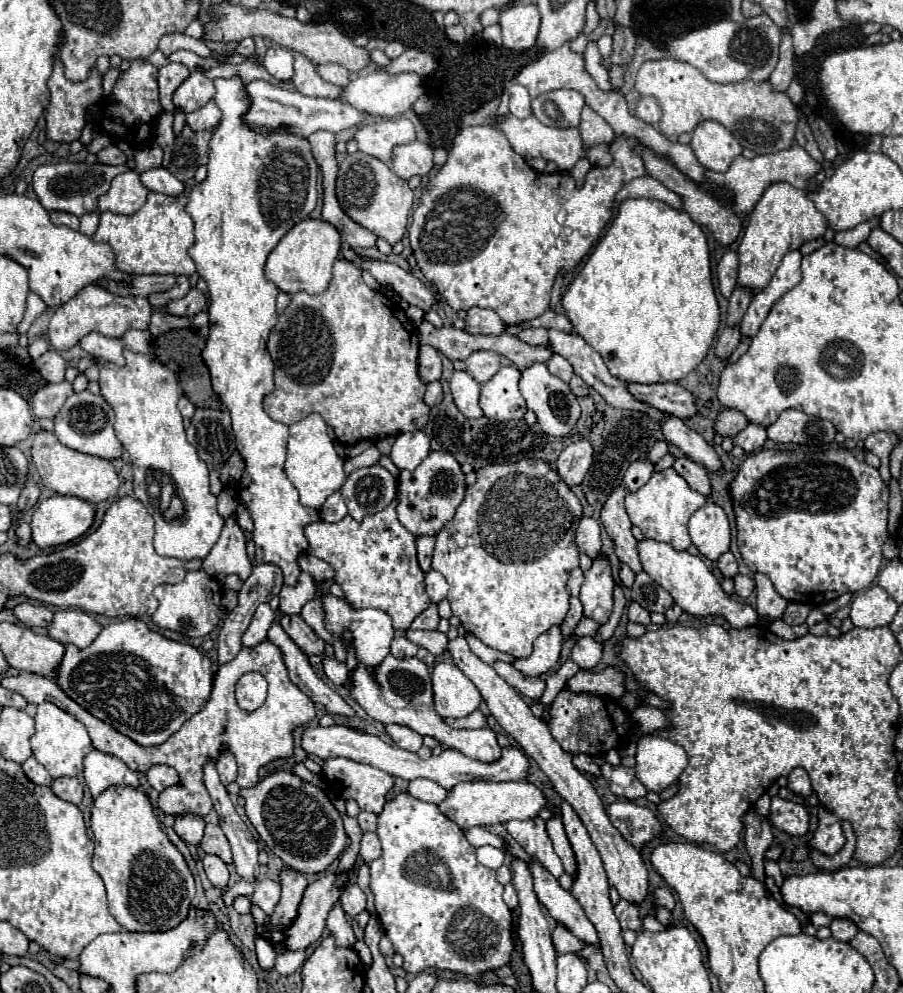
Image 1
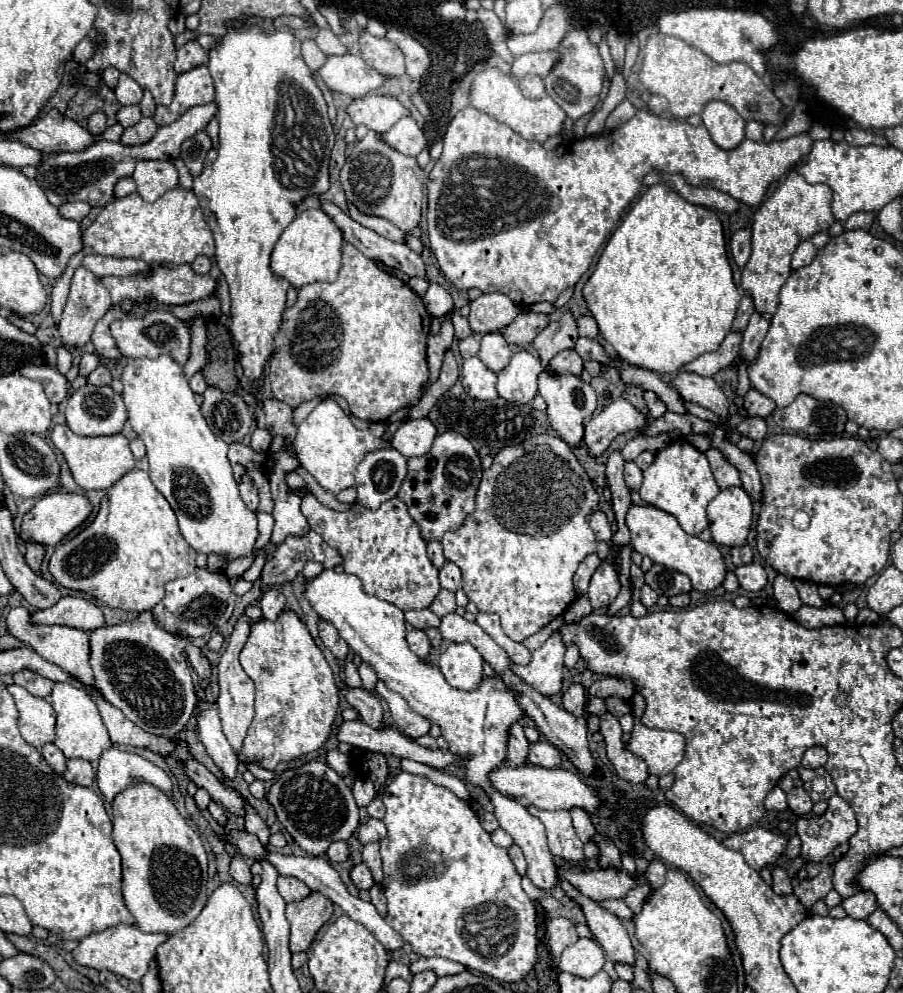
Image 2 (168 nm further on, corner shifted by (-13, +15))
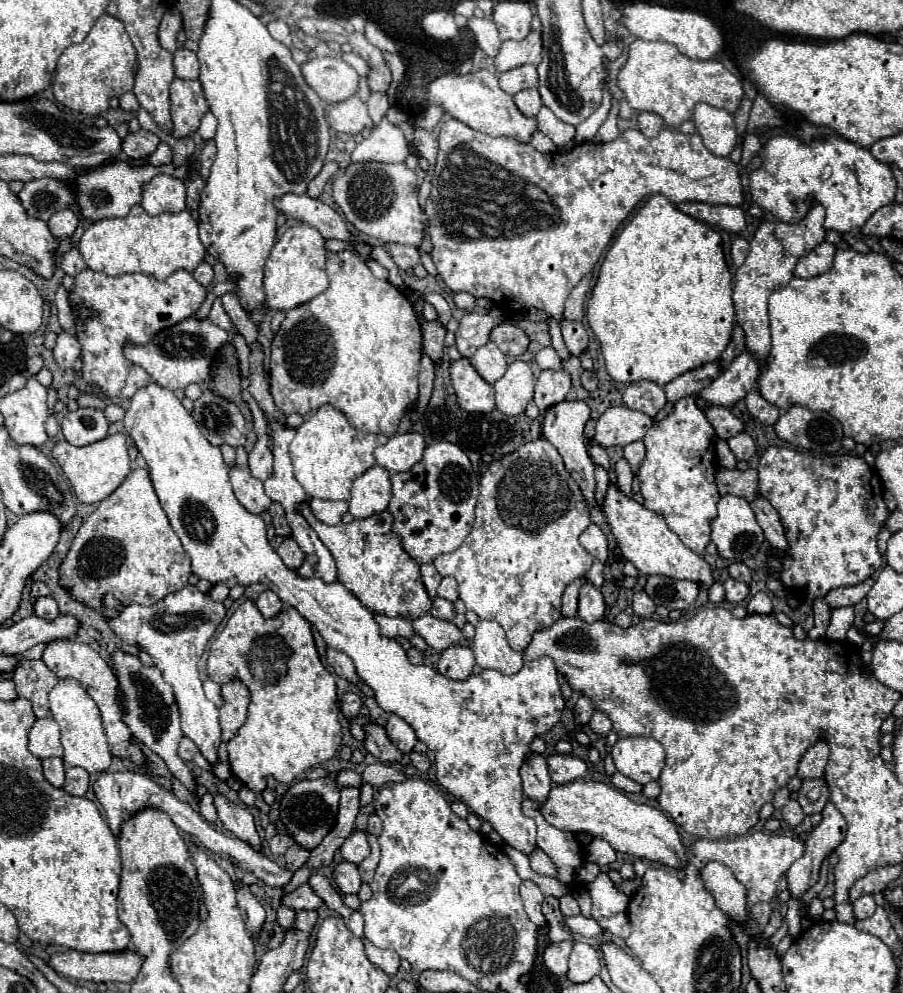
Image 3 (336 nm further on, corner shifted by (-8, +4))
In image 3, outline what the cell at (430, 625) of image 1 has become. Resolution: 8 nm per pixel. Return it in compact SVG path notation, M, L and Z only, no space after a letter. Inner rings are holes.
M434 598L434 604L430 608L430 614L436 616L436 618L442 618L442 620L452 620L456 616L452 602L448 602L444 598Z

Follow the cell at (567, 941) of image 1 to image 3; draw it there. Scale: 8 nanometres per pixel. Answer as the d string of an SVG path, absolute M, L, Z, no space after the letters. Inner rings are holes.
M564 940L560 944L550 944L544 952L544 964L546 968L556 974L556 976L564 976L568 972L568 956L572 950L572 942Z

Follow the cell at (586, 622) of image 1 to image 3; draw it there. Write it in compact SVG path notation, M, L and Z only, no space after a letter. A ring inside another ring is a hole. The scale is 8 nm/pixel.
M598 466L598 468L596 468L596 500L598 500L598 504L602 504L602 500L604 500L604 496L606 496L608 484L610 484L608 472L606 472L602 466Z

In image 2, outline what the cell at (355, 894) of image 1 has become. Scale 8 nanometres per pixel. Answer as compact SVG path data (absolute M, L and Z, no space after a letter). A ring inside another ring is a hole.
M365 863L355 865L349 875L351 875L351 881L353 881L353 885L357 889L371 889L371 885L375 885L373 875L371 875L371 871L369 871L369 867Z

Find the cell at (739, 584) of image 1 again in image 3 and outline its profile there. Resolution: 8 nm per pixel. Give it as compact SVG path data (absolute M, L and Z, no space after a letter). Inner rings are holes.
M728 578L728 580L724 582L724 590L726 590L726 600L728 600L728 602L734 602L734 604L742 602L742 600L748 596L748 592L750 592L748 584L738 582L738 580L732 580L732 578Z

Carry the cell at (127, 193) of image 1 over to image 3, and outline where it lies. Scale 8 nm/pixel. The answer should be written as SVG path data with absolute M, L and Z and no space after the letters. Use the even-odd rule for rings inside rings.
M168 174L154 176L144 186L142 208L150 216L158 216L162 212L178 214L178 212L186 210L186 186L184 186L184 182L174 178L174 176L168 176Z

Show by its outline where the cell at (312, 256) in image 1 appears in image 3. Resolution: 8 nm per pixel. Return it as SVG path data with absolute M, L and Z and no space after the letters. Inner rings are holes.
M304 222L286 228L280 240L274 244L264 266L266 304L272 310L288 312L304 302L310 302L314 296L318 296L328 288L328 276L324 266L326 266L326 250L322 234Z

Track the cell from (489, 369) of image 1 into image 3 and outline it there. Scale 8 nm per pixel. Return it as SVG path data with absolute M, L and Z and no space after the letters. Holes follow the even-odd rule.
M488 342L484 346L480 346L474 356L470 358L472 366L476 368L476 372L488 382L494 384L498 378L504 376L506 368L508 368L508 360L506 356L498 350L498 346L494 342Z

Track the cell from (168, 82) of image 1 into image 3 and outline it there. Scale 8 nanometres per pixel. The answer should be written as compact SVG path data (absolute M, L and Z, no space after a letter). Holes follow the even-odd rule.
M180 46L174 52L174 72L178 78L198 78L200 64L198 64L196 54Z

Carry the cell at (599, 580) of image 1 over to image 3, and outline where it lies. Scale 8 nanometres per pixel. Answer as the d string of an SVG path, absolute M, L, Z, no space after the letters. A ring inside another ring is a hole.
M586 582L580 588L580 596L578 596L578 616L588 624L592 624L602 620L604 612L606 612L606 606L604 606L602 592Z

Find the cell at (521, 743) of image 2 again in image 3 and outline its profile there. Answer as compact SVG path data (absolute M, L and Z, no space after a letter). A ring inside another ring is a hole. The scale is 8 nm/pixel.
M530 754L528 760L520 768L520 776L524 782L524 794L526 798L544 804L548 798L548 792L552 790L552 780L548 774L546 758L540 754Z

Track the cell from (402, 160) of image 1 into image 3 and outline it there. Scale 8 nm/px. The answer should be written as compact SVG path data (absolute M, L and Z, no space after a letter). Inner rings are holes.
M386 118L350 154L350 162L404 162L410 154L402 130Z

